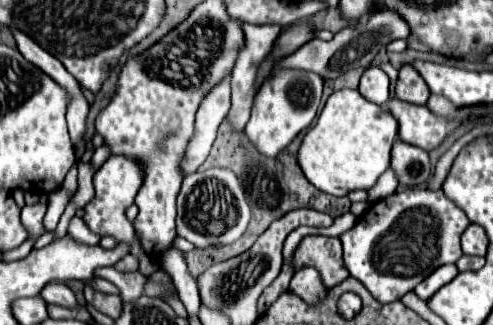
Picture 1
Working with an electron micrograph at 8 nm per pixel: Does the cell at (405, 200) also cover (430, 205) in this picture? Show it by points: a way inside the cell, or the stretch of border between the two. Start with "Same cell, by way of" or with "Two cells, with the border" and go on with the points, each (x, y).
Same cell, by way of (417, 200)

